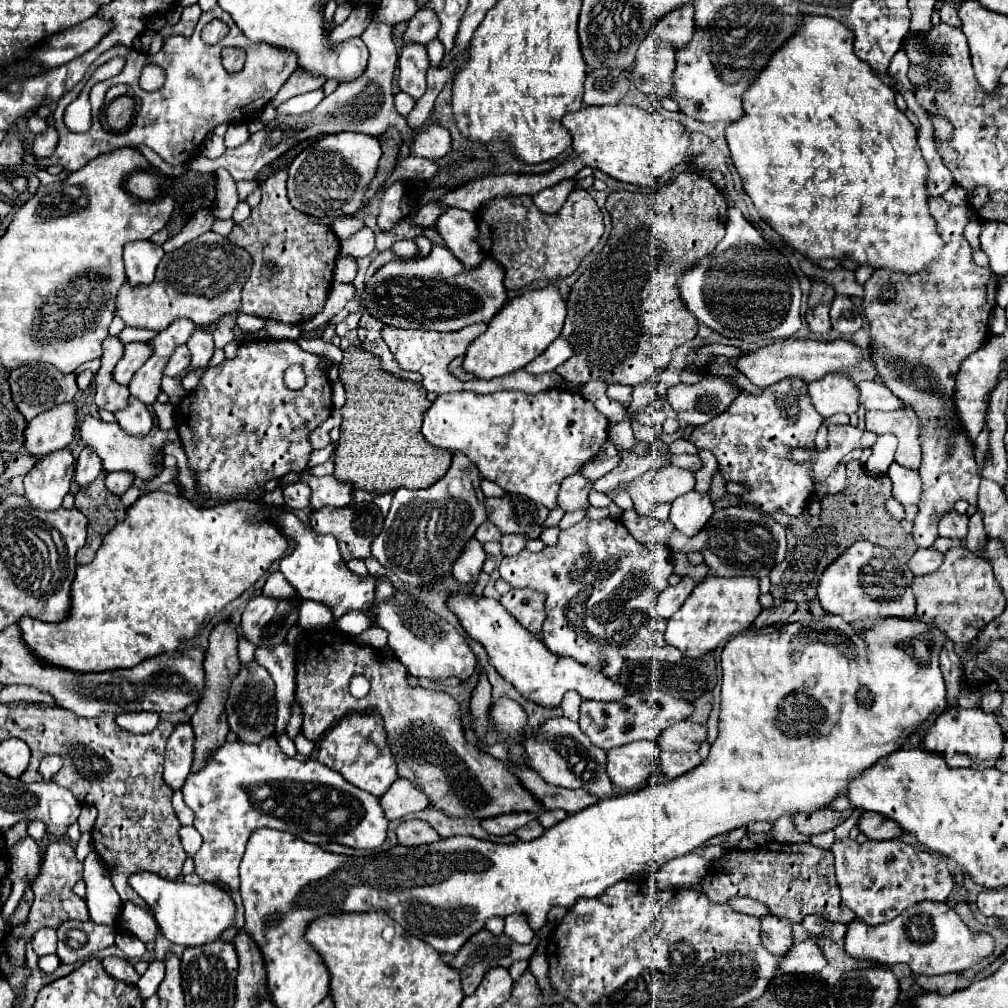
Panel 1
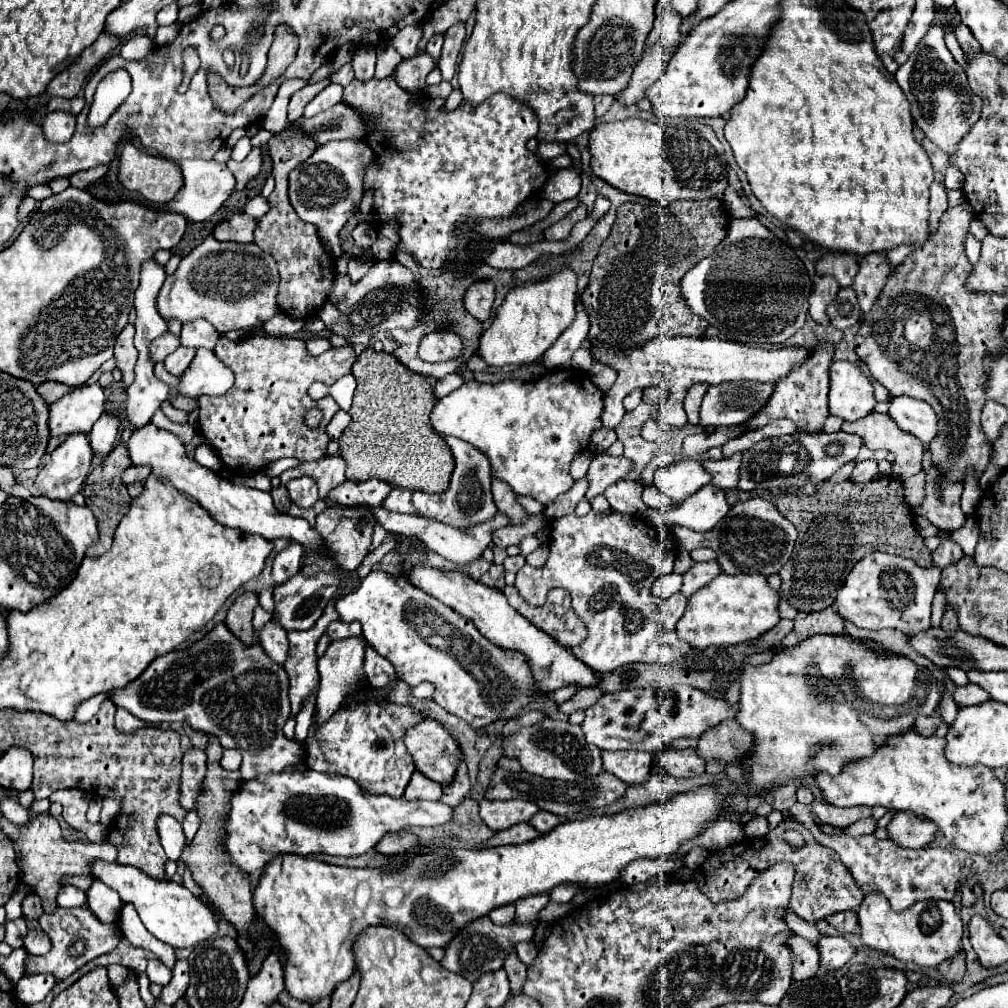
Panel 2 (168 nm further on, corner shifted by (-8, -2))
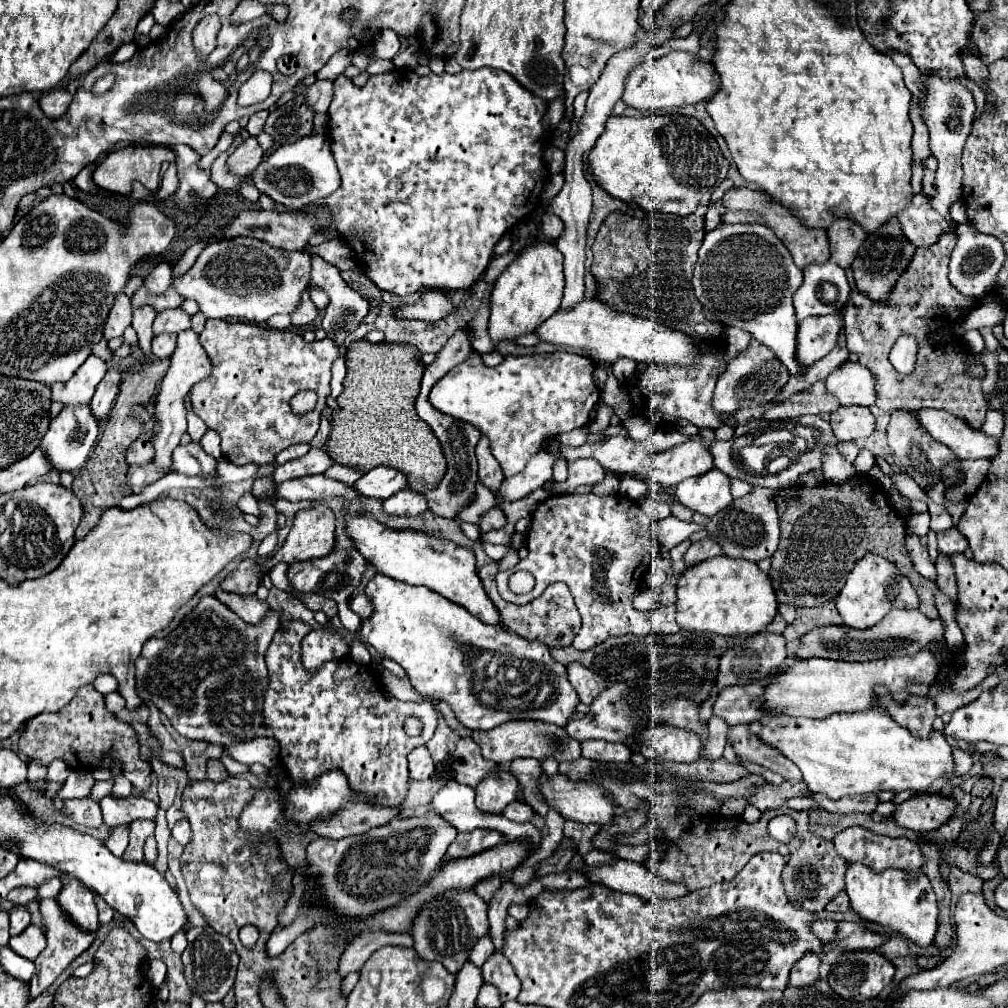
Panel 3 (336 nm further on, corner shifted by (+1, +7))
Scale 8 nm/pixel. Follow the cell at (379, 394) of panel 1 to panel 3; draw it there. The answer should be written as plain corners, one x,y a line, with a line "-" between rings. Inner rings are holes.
355,340
347,348
345,364
345,390
337,398
339,408
333,412
327,454
337,464
363,474
375,466
391,466
407,476
409,488
415,492
435,488
445,476
447,462
439,440
415,412
415,400
425,372
419,350
397,342
369,344

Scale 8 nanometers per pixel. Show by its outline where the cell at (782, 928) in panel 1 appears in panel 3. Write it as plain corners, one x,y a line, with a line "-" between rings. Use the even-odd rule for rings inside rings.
807,952
801,960
797,960
791,968
791,984
793,986
809,986
819,978
819,956

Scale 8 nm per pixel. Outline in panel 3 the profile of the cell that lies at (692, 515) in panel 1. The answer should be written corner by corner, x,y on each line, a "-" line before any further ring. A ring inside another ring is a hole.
711,468
701,476
679,482
675,488
675,498
693,512
713,516
733,502
729,476
717,468

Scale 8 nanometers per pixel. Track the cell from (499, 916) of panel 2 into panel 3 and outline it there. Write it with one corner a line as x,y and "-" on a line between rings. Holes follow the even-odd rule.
493,876
493,878
487,878
487,880
483,880
483,882
479,882
477,886
475,886
475,892
477,892
477,896
481,896
485,902
491,902
491,896
495,896
497,894
497,890
501,888
501,878
499,876

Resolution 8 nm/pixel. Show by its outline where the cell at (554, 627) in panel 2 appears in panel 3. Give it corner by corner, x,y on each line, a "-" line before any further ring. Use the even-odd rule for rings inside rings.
491,562
487,566
483,566
479,570
479,578
487,590
487,596
495,602
497,610
501,612
501,618
503,618
503,624
509,632
515,632
527,640
537,640
549,648
559,648
559,646
569,646
573,642
573,638
577,636
579,628
581,628
581,616
577,612
577,606
573,602
573,596
567,588
567,584
563,582
553,582
547,586
547,590
535,598
533,602
525,604
525,606
517,606
517,604
511,604
511,602
505,602
501,598
501,594
497,592
497,586
495,586
495,576
497,576
499,568
497,568
497,562

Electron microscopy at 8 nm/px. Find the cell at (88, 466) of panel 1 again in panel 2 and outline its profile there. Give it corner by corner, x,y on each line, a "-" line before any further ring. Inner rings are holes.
102,413
102,417
94,423
94,429
90,431
90,443
98,457
104,459
112,451
118,435
118,427
120,427
120,419
114,413

